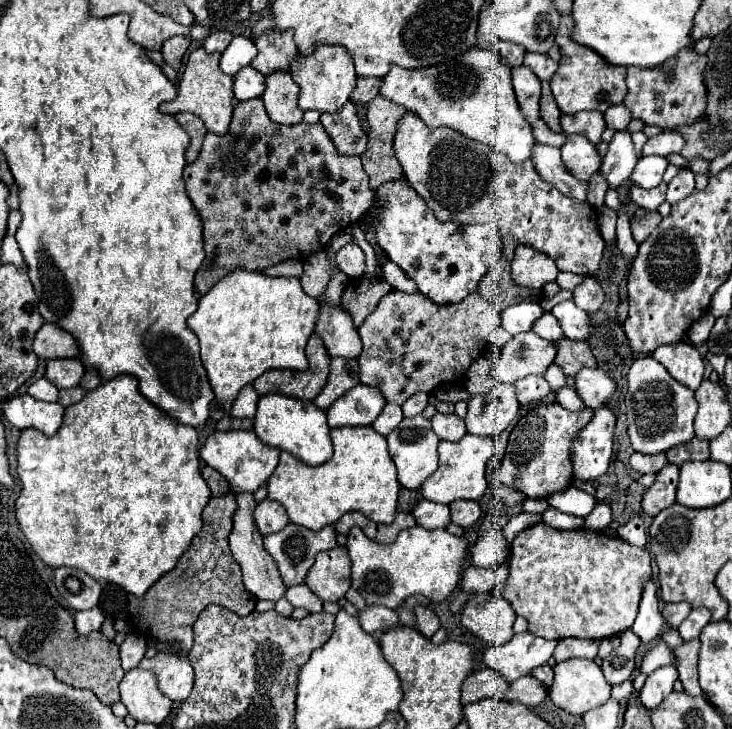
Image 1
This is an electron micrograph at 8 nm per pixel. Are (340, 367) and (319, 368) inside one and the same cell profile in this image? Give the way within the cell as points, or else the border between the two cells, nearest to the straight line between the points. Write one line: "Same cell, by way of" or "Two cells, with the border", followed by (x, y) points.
Two cells, with the border (313, 401), (319, 395), (319, 392), (321, 392), (321, 390), (325, 387), (325, 384), (327, 384), (327, 380), (330, 374), (330, 359)

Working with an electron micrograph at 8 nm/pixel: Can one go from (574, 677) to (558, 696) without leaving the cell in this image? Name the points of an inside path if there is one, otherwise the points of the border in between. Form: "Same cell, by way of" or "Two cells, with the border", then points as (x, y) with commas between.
Same cell, by way of (564, 686)

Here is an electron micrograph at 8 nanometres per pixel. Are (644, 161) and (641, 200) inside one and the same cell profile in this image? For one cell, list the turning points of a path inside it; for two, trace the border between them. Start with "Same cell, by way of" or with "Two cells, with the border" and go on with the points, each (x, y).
Two cells, with the border (634, 185), (637, 185), (641, 188), (646, 188), (647, 190), (651, 190), (651, 188), (656, 188), (663, 181)

